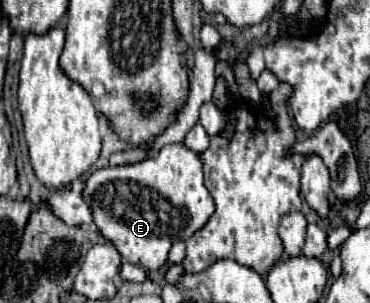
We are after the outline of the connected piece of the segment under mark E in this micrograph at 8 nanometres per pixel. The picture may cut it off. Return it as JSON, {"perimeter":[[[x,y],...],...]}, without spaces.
{"perimeter":[[[184,143],[162,147],[156,159],[90,173],[84,179],[82,197],[90,205],[94,223],[104,239],[114,243],[126,261],[140,263],[146,271],[164,265],[172,243],[188,239],[214,213],[214,201],[204,187],[202,159]]]}

